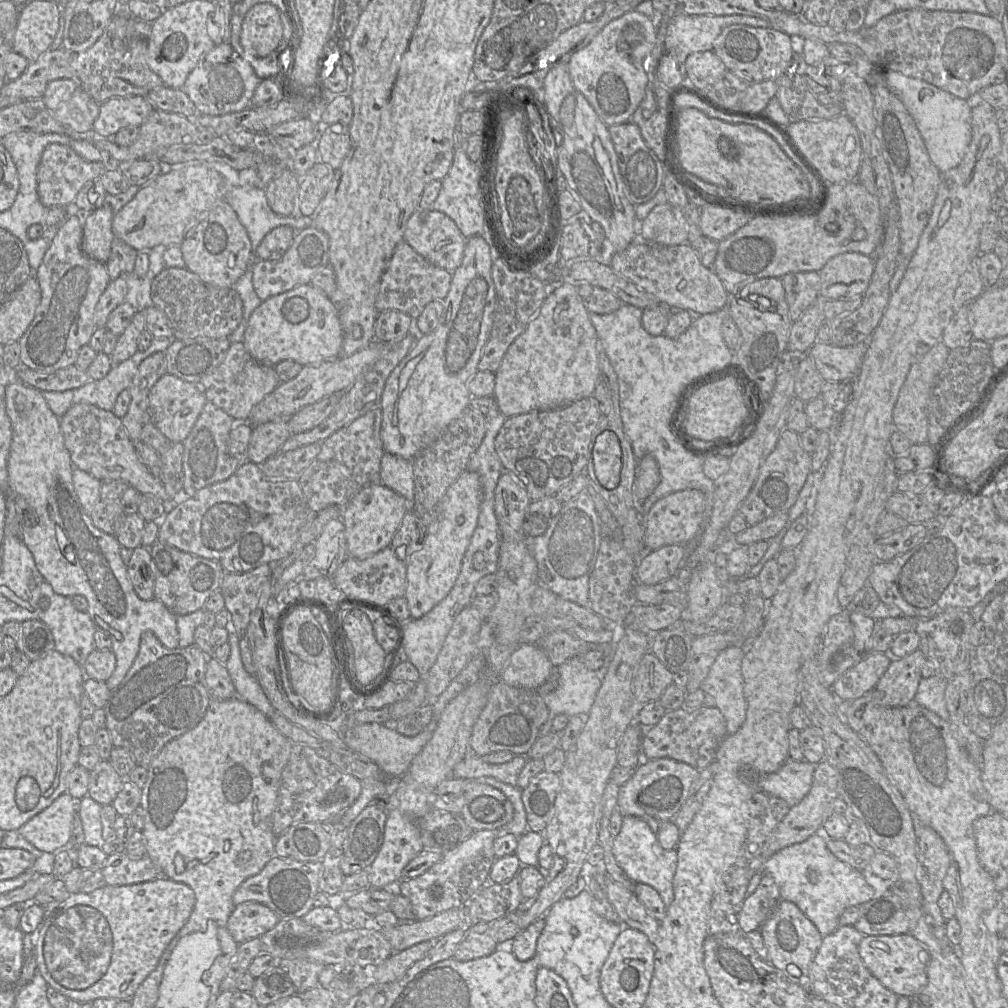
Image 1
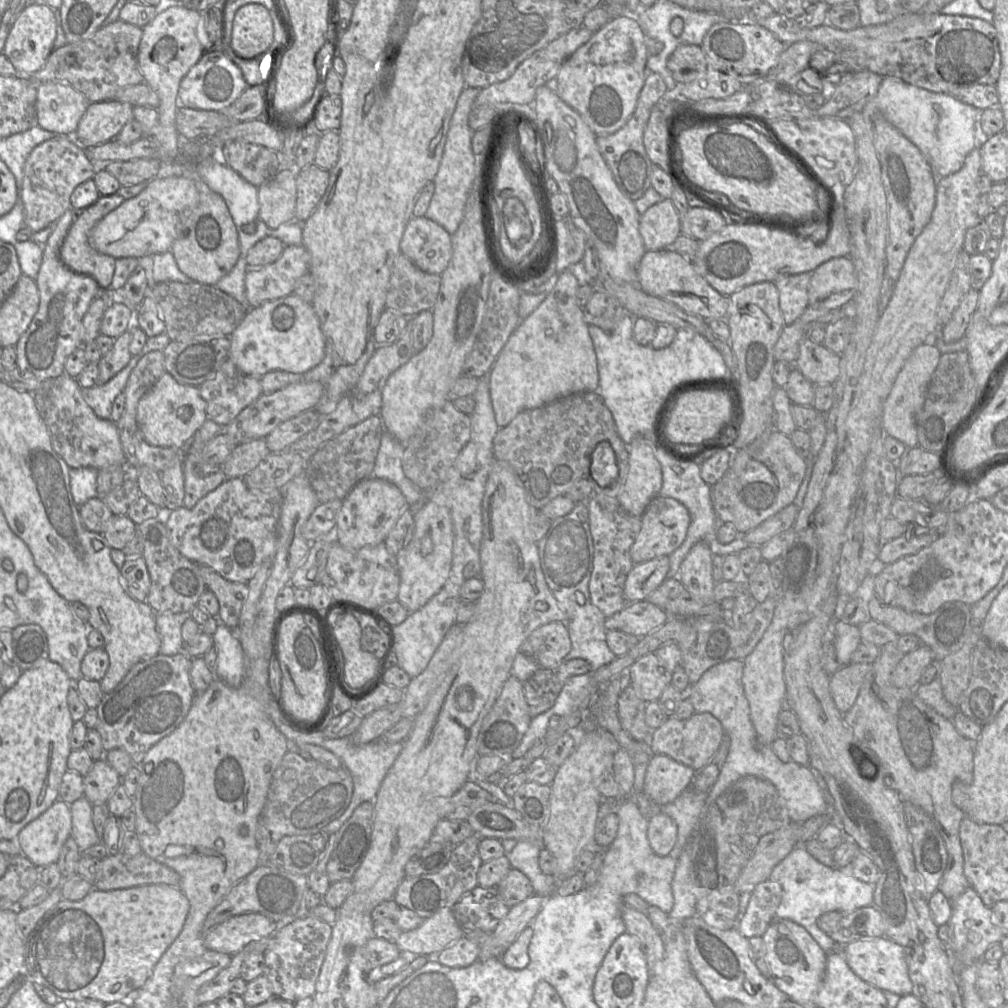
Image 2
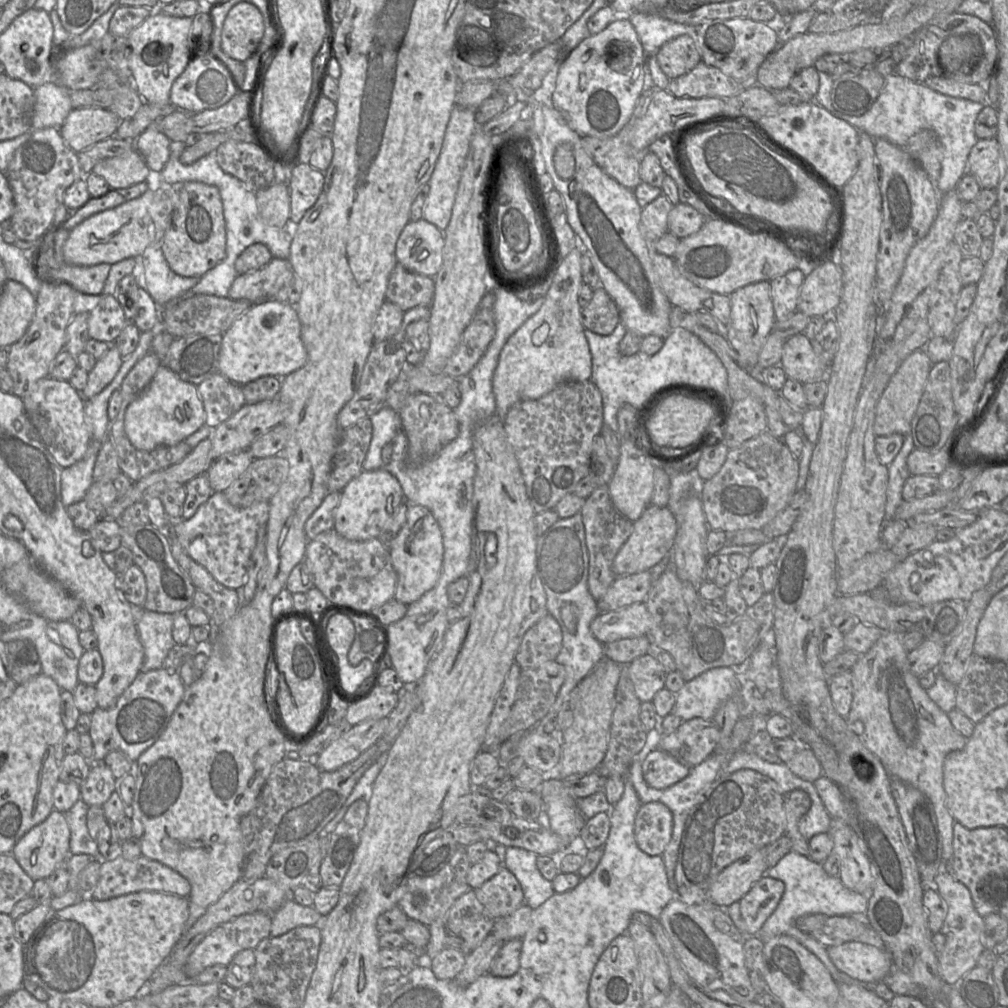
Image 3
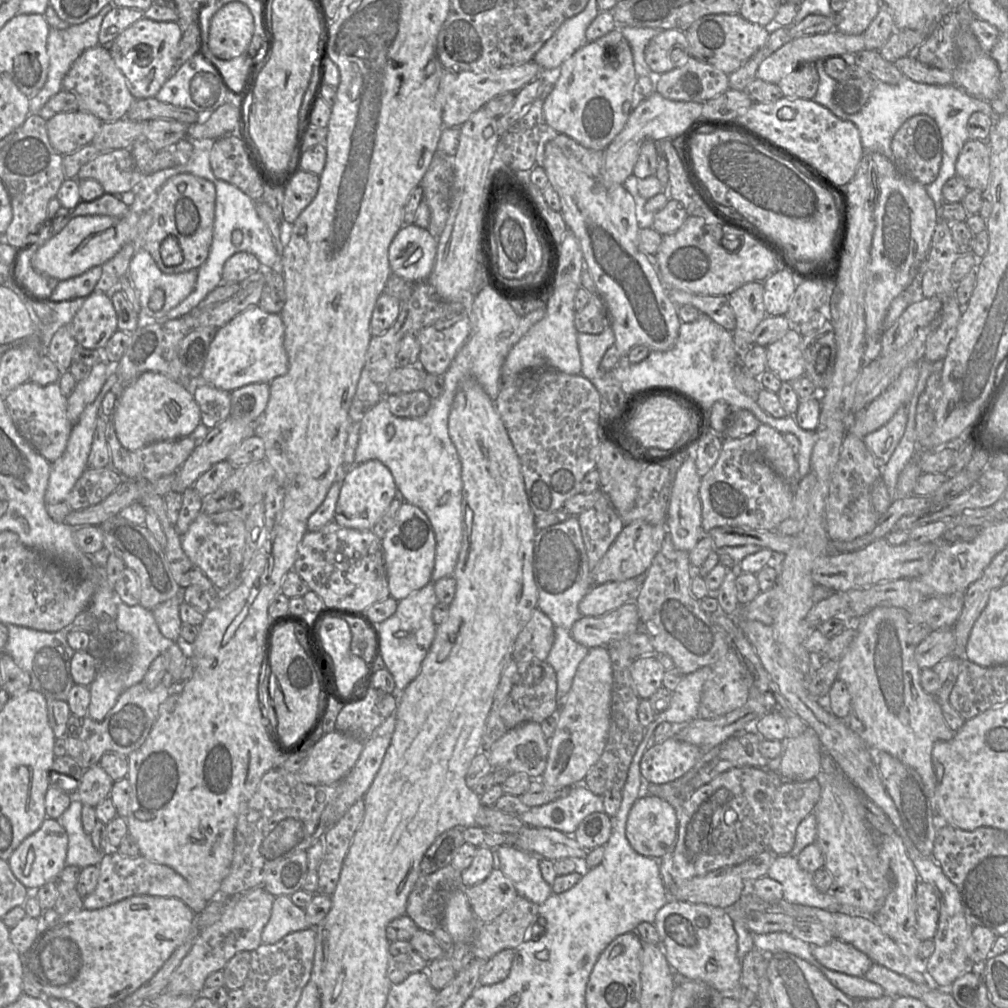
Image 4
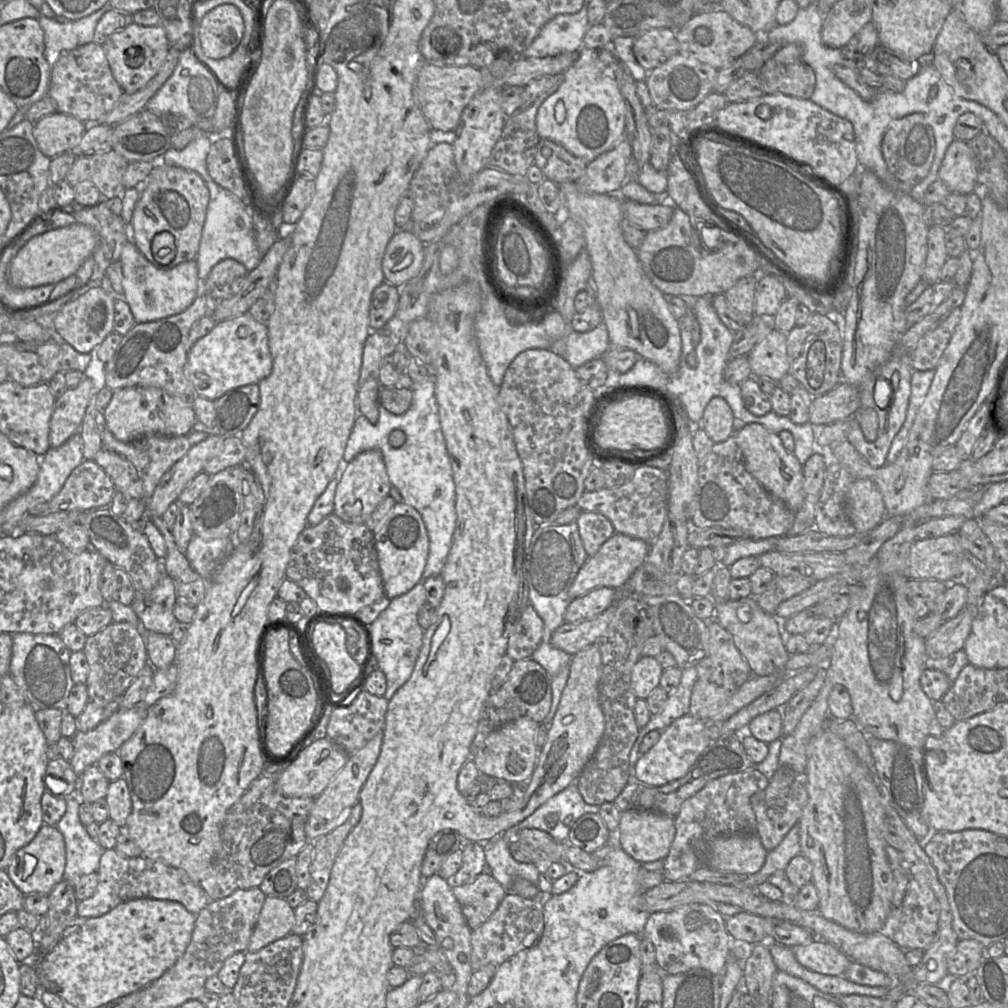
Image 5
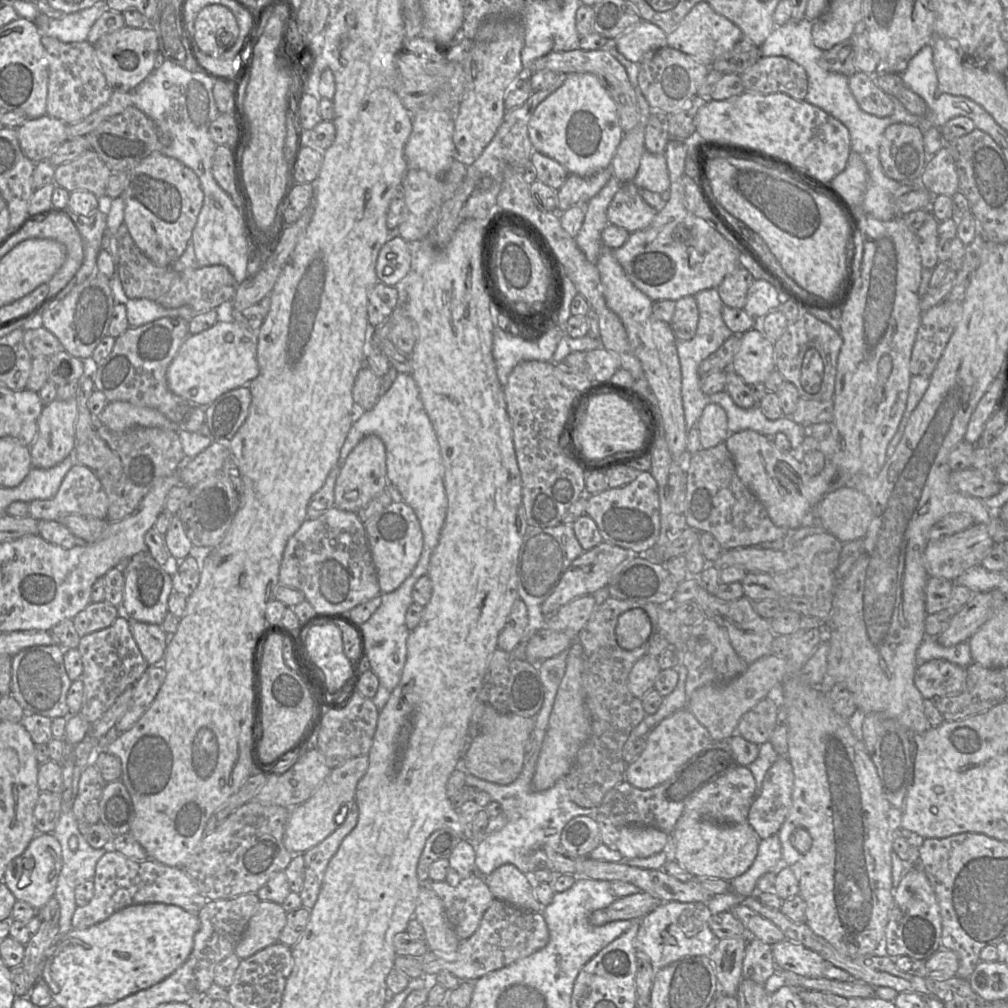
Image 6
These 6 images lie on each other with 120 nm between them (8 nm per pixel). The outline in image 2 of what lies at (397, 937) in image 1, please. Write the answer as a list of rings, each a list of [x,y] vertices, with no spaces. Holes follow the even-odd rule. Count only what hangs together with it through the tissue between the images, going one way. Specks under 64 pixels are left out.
[[[447,907],[424,919],[418,928],[402,931],[395,944],[402,954],[435,957],[463,935],[452,908]]]

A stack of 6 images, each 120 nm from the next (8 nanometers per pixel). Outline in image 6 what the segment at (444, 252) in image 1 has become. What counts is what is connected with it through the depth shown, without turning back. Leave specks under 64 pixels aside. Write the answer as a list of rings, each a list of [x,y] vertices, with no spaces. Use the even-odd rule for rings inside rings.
[[[391,233],[382,246],[376,262],[378,281],[388,286],[397,286],[411,269],[411,253],[408,242],[400,235]]]

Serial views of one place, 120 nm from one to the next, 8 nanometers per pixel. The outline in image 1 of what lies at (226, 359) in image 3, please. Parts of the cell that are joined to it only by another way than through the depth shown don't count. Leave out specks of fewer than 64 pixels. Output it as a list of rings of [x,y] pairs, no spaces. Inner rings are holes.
[[[309,283],[262,302],[250,315],[242,343],[260,364],[275,367],[282,361],[292,360],[304,367],[338,358],[343,344],[343,332],[336,306],[323,292]]]

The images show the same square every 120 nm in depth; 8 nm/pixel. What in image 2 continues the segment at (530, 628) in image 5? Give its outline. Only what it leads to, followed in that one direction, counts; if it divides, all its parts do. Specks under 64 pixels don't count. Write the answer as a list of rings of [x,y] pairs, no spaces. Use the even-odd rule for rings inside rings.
[[[556,621],[535,629],[520,646],[520,652],[535,660],[540,668],[552,669],[564,661],[571,647],[567,626]]]

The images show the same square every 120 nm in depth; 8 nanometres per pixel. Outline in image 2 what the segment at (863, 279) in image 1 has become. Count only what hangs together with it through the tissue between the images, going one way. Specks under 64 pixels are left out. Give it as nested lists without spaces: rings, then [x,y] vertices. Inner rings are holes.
[[[849,256],[832,258],[811,272],[808,306],[839,309],[852,301],[857,286],[857,271],[852,259]]]

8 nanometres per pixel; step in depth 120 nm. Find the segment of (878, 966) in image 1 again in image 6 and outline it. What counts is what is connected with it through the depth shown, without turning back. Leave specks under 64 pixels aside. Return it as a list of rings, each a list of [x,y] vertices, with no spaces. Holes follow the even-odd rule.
[[[783,940],[772,945],[776,967],[808,978],[821,978],[827,965],[818,953],[800,943]]]

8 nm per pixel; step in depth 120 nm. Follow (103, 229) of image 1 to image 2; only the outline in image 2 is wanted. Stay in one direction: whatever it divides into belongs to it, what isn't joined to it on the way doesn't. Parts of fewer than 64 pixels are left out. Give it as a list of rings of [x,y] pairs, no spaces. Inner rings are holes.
[[[117,193],[109,196],[100,196],[94,204],[77,212],[60,248],[59,255],[62,262],[72,271],[92,277],[101,290],[107,290],[111,284],[116,259],[96,251],[90,245],[90,236],[96,224],[103,217],[120,206],[123,201],[124,198]]]

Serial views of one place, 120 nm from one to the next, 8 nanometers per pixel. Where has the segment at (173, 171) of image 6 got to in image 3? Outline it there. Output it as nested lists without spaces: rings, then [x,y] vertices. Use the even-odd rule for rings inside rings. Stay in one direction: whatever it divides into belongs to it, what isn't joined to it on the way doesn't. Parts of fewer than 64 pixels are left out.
[[[202,182],[164,186],[170,191],[172,212],[160,248],[174,273],[200,278],[226,257],[226,224],[219,190]]]

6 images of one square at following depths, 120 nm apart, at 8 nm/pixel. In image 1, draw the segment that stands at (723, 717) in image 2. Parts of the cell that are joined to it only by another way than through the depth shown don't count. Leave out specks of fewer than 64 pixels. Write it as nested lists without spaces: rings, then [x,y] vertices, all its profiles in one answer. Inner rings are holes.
[[[729,646],[722,650],[700,685],[705,693],[704,704],[716,707],[723,714],[727,735],[736,733],[746,719],[747,701],[741,665],[746,647]],[[791,758],[775,772],[756,780],[757,788],[784,800],[789,807],[797,805],[810,791],[815,765]]]

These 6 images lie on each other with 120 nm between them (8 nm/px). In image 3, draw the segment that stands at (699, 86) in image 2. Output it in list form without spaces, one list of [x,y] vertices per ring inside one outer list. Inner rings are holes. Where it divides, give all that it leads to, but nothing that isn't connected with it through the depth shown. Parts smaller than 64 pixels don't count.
[[[700,61],[691,71],[671,79],[666,90],[678,98],[718,97],[727,99],[745,89],[742,89],[741,84],[737,80],[725,75],[718,68],[708,66],[703,61]]]

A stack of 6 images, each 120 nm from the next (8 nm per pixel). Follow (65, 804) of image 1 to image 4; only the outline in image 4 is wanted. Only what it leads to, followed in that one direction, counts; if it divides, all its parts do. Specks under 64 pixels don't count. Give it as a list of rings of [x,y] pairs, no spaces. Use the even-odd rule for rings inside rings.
[[[46,817],[40,828],[25,838],[8,859],[14,876],[30,891],[57,880],[66,866],[68,835],[58,819]]]

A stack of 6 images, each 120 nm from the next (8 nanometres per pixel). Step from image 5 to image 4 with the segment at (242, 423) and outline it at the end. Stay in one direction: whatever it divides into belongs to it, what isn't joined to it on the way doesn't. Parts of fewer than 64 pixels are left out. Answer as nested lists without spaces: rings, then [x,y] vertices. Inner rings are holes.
[[[255,383],[230,392],[229,417],[254,422],[264,413],[270,397],[268,383]]]

